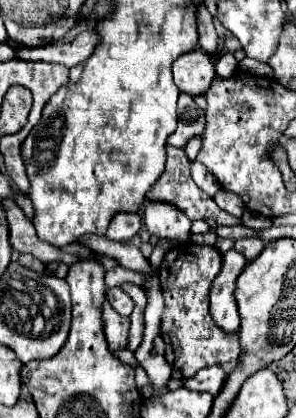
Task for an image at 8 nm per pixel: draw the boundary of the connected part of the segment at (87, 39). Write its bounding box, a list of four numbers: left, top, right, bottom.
[17,29,99,67]

